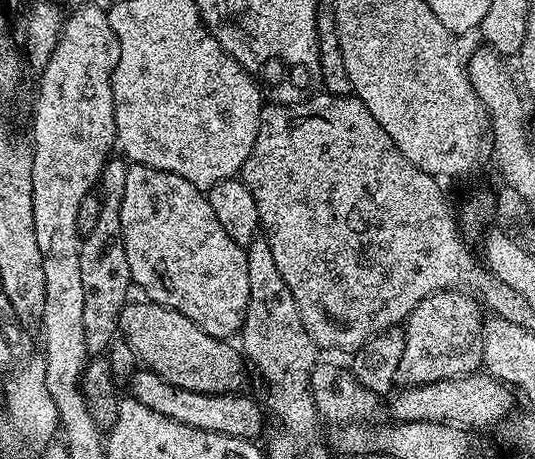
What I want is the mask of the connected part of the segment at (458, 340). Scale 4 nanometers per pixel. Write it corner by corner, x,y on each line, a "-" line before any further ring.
439,290
423,298
418,308
409,312
402,326
404,347
402,348
402,360
398,364
396,382
401,387
421,386
422,384
434,384
438,380
464,378
468,374
477,373
484,364
482,332
485,321
486,314
480,303
472,295
464,294
461,290

